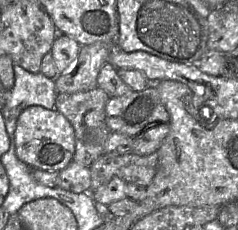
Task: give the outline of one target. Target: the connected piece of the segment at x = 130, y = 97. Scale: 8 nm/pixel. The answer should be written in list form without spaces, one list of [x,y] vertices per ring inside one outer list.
[[[148,81],[148,86],[141,91],[131,90],[119,97],[110,97],[105,106],[106,124],[111,132],[135,137],[148,126],[158,123],[169,123],[170,116],[161,102],[155,83]]]

